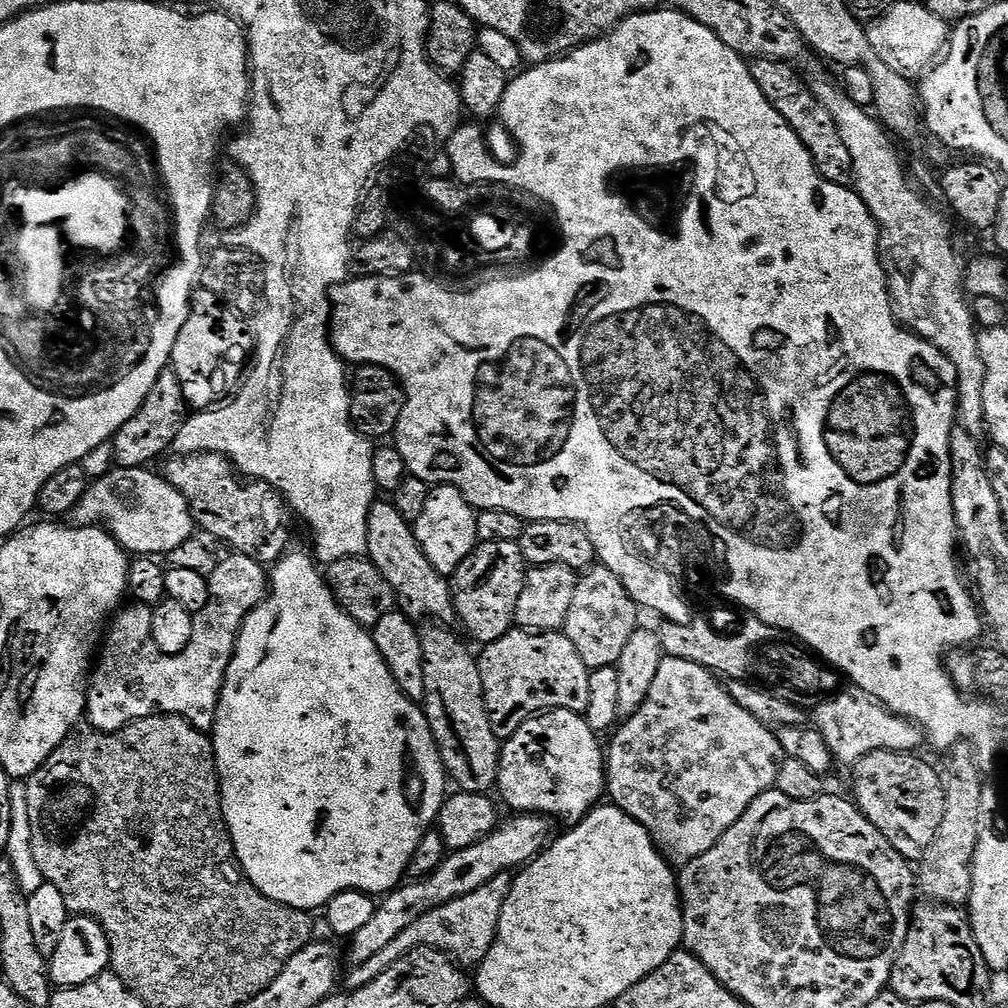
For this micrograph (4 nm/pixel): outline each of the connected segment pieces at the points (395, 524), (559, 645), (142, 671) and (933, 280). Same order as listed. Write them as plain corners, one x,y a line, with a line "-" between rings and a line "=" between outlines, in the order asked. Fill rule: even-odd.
377,499
370,510
366,542
367,559
374,566
378,566
378,570
382,570
382,578
390,582
399,611
411,616
416,622
427,618
448,626
453,623
451,620
457,619
456,606
452,602
451,583
441,572
434,570
434,566
430,566
422,546
418,546
413,525
406,518
402,518
402,514
398,514
398,510
387,499
=
513,627
502,638
498,638
479,653
478,663
482,674
482,690
484,691
484,705
490,718
490,730
502,742
509,740
522,726
524,720
541,712
550,712
553,708
584,713
590,704
590,670
578,650
574,650
574,642
558,632
529,632
525,629
=
228,554
221,559
218,570
208,576
210,598
202,610
193,615
194,634
190,646
177,656
167,656
159,652
152,643
152,614
147,604
129,603
121,607
111,617
102,640
102,647
94,660
88,678
88,706
86,720
91,727
100,732
122,730
130,722
147,716
181,716
200,732
211,733
216,722
216,707
220,701
220,691
226,678
232,656
236,653
236,639
244,620
261,604
268,595
270,576
265,565
254,558
239,554
=
824,76
818,77
817,80
809,79
807,86
814,98
826,108
830,118
836,123
838,134
842,136
843,145
846,146
846,150
850,150
854,191
870,210
880,230
880,264
884,268
884,280
888,283
888,294
894,305
897,321
903,327
914,330
916,335
928,340
938,350
942,350
946,358
950,358
956,371
956,415
959,427
966,429
971,436
983,437
986,425
982,406
982,386
986,386
986,366
982,366
982,354
978,354
978,325
964,291
965,269
956,257
956,248
952,245
952,232
948,229
943,214
935,212
923,200
925,197
910,183
909,173
908,176
904,173
904,164
892,146
893,139
869,109
858,106
858,102
851,100
837,81
835,84

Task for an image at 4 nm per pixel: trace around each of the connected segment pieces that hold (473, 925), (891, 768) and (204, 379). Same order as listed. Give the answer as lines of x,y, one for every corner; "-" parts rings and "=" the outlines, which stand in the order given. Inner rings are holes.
496,876
490,882
486,882
486,886
478,886
474,894
466,894
462,898
451,900
422,914
422,918
418,918
418,922
402,930
402,934
398,934
398,938
394,938
390,946
385,946
380,953
374,954
374,958
368,959
367,962
355,965
348,976
347,987
361,988
374,982
374,978
378,978
382,970
386,970
394,962
398,962
398,958
402,958
415,948
437,948
439,952
447,952
461,965
479,966
482,958
486,958
492,943
496,941
498,922
502,918
502,906
506,902
511,885
511,879
=
874,750
851,765
851,799
863,816
877,828
909,862
918,862
930,850
942,814
946,814
946,790
943,775
932,764
927,764
920,754
=
197,291
191,297
190,303
192,309
186,318
186,326
182,326
178,334
178,342
174,342
170,370
182,386
184,401
187,402
189,409
207,410
227,401
233,389
241,383
250,360
250,328
249,325
247,328
244,325
247,323
232,309
226,307
212,292

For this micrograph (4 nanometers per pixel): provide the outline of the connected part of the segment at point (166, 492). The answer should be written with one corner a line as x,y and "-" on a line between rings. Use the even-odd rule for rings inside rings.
113,467
112,471
107,472
103,478
89,483
86,494
82,494
82,502
74,506
70,514
71,519
76,519
73,521
80,526
96,525
107,528
120,547
129,554
135,554
140,558
167,557
176,547
182,546
182,542
186,542
186,538
190,538
192,532
197,531
196,520
183,494
174,490
174,486
168,483
159,471
148,471
152,470
147,467

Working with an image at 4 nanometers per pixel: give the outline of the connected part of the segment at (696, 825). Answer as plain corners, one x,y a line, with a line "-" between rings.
665,656
646,702
623,723
606,744
607,799
647,830
654,846
673,866
686,865
706,854
746,814
750,802
775,785
778,766
785,757
775,731
742,710
716,673
682,658

